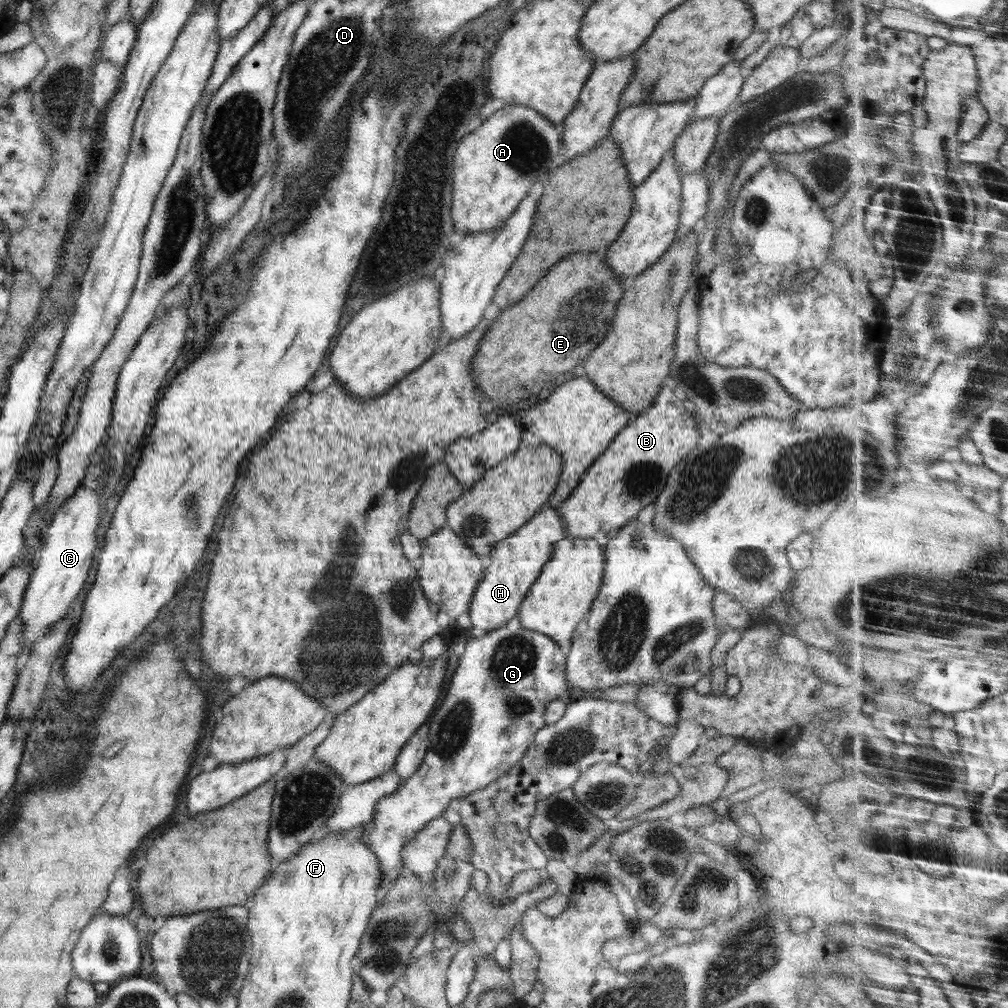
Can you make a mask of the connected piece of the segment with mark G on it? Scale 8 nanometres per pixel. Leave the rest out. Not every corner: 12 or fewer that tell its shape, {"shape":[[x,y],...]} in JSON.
{"shape":[[518,616],[470,639],[418,770],[362,841],[381,878],[426,823],[514,766],[568,696]]}

